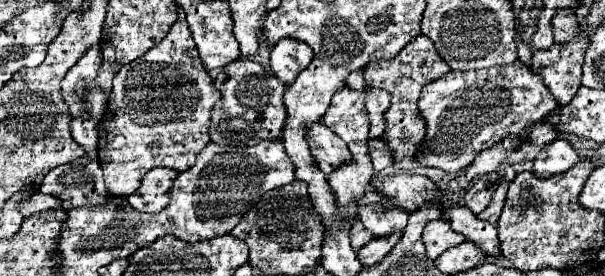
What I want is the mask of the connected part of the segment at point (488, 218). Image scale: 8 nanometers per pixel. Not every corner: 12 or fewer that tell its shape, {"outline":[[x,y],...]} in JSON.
{"outline":[[507,182],[499,186],[493,194],[491,204],[477,214],[479,220],[485,222],[497,222],[505,192]]}

